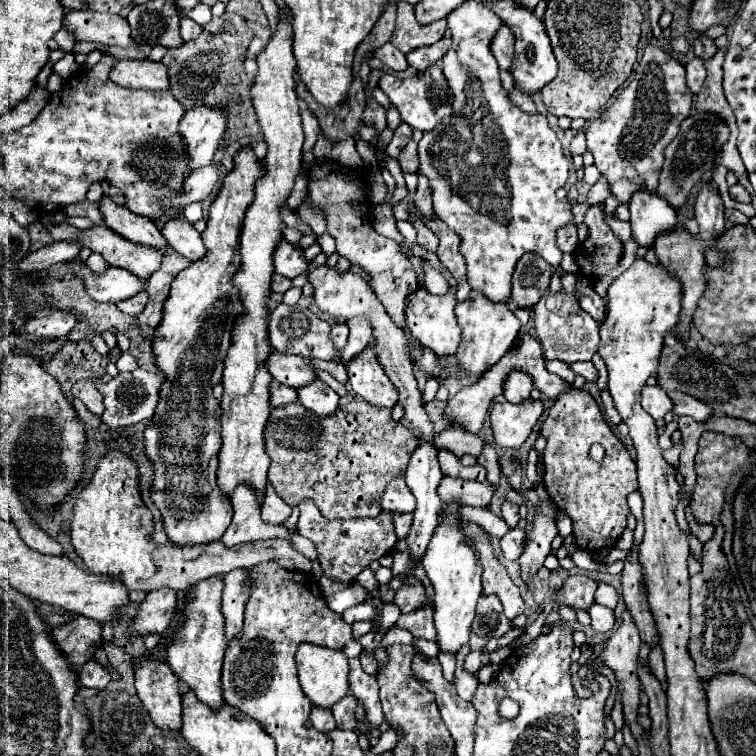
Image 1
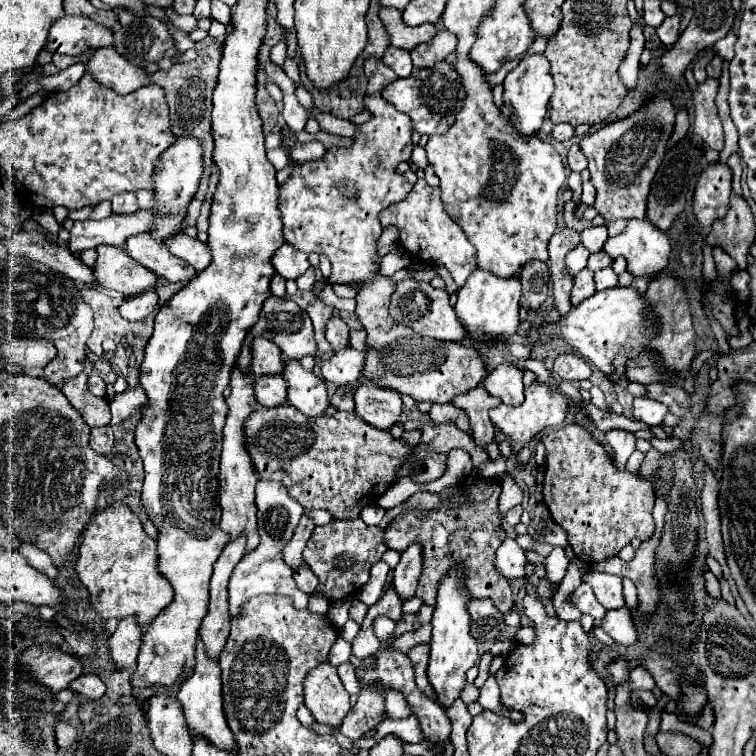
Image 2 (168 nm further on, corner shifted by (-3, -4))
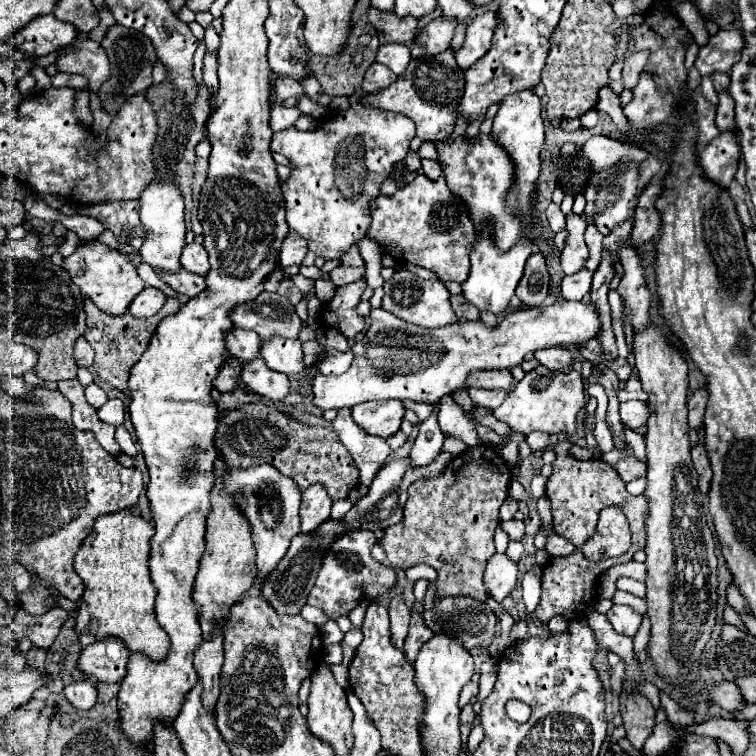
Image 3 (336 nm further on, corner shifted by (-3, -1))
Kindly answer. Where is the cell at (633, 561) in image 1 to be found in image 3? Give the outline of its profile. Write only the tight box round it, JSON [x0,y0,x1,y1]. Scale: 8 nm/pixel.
[710,681,746,713]

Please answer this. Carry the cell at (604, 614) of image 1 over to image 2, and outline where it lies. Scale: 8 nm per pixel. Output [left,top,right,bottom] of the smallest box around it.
[602,608,636,646]

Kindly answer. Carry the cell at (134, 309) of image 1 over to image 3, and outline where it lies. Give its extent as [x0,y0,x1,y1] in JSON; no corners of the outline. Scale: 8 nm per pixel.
[130,287,166,317]

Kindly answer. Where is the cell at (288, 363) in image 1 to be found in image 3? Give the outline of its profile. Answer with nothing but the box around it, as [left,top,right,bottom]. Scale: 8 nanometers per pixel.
[224,327,260,361]

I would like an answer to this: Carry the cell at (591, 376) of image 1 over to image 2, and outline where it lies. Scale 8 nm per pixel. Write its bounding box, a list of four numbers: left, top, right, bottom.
[554,354,592,380]

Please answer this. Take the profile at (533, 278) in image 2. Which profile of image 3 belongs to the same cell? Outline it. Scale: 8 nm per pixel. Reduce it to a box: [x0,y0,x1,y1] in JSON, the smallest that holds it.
[516,251,548,305]

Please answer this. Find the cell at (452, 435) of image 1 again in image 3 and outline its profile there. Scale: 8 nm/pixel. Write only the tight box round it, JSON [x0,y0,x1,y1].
[214,403,358,499]

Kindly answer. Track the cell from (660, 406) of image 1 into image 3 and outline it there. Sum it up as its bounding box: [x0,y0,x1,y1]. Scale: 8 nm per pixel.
[620,401,648,431]

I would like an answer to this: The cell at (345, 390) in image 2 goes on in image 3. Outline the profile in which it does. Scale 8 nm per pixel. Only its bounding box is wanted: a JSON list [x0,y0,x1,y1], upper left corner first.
[332,409,390,487]

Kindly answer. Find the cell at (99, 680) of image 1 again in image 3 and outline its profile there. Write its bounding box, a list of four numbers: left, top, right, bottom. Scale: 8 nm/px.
[62,679,96,709]

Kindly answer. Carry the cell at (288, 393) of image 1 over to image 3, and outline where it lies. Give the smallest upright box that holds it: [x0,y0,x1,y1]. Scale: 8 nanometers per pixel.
[242,357,290,403]

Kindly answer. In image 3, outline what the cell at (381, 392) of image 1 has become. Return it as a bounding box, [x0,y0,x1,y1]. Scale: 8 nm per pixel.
[352,401,404,439]

